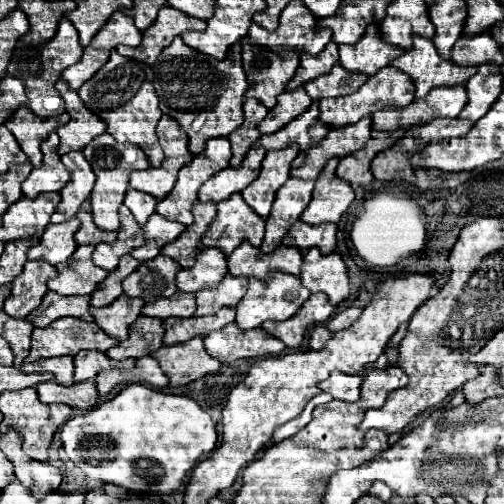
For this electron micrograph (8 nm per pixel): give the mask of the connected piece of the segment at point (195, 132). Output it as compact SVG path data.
M175 37L169 47L165 47L153 65L155 79L153 87L159 97L161 111L173 117L181 129L187 133L189 151L199 155L205 149L207 139L227 137L233 129L243 123L243 93L247 89L247 79L241 69L239 51L231 51L231 57L219 61L205 57L185 45L181 37Z

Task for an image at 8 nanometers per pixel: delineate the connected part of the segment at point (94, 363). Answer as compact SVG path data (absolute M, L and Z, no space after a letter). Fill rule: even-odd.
M81 351L81 353L75 355L75 381L93 379L99 371L113 369L113 367L133 369L135 367L135 359L113 361L113 359L105 357L105 353L101 353L101 351Z

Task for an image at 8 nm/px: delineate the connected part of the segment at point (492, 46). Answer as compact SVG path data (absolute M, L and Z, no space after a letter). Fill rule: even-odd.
M481 33L481 37L473 37L469 41L459 39L451 51L451 61L459 67L479 67L485 63L501 65L501 45L497 45L489 33Z

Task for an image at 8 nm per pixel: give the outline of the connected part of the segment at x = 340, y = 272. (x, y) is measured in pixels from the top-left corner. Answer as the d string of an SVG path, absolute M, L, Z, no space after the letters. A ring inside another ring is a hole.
M309 249L303 257L299 279L311 293L325 293L331 305L337 305L349 295L347 269L337 253L321 255L319 249Z

